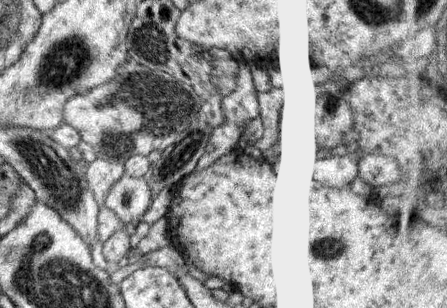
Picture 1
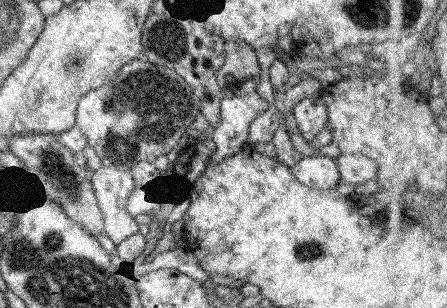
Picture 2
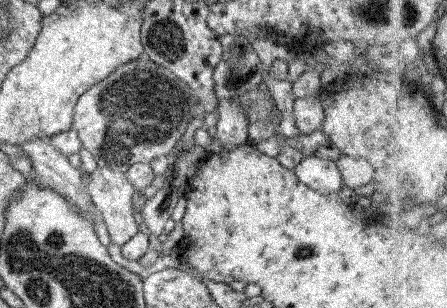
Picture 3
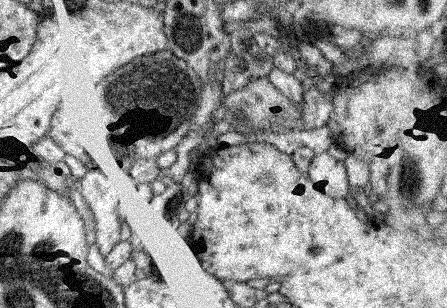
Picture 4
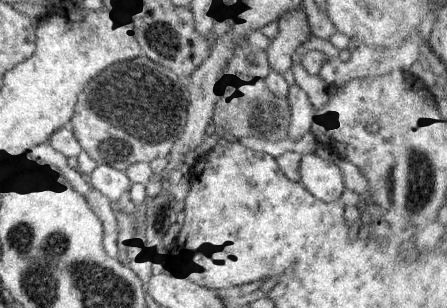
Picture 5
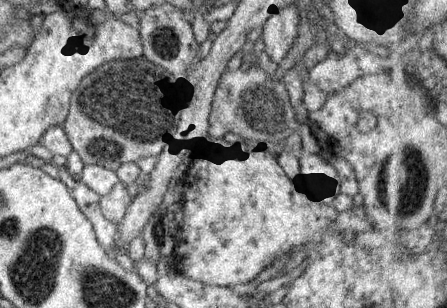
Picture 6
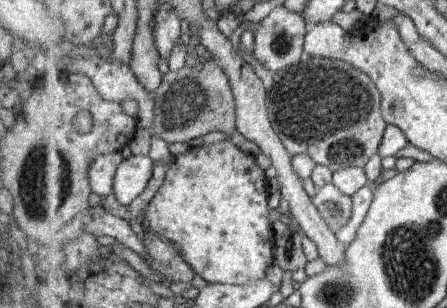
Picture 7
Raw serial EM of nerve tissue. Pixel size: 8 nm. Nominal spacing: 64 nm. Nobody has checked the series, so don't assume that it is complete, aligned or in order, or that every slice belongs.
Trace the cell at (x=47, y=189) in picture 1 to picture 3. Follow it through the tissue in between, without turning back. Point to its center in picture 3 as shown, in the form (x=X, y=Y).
(x=52, y=171)

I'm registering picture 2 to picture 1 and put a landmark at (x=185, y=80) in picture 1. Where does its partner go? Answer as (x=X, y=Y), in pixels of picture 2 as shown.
(x=193, y=79)

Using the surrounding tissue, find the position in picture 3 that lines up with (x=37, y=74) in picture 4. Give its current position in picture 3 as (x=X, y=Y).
(x=49, y=70)

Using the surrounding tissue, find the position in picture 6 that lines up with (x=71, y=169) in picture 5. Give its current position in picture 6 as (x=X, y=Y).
(x=63, y=167)

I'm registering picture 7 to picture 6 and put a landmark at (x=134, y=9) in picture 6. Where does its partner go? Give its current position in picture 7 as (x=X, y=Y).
(x=313, y=9)

